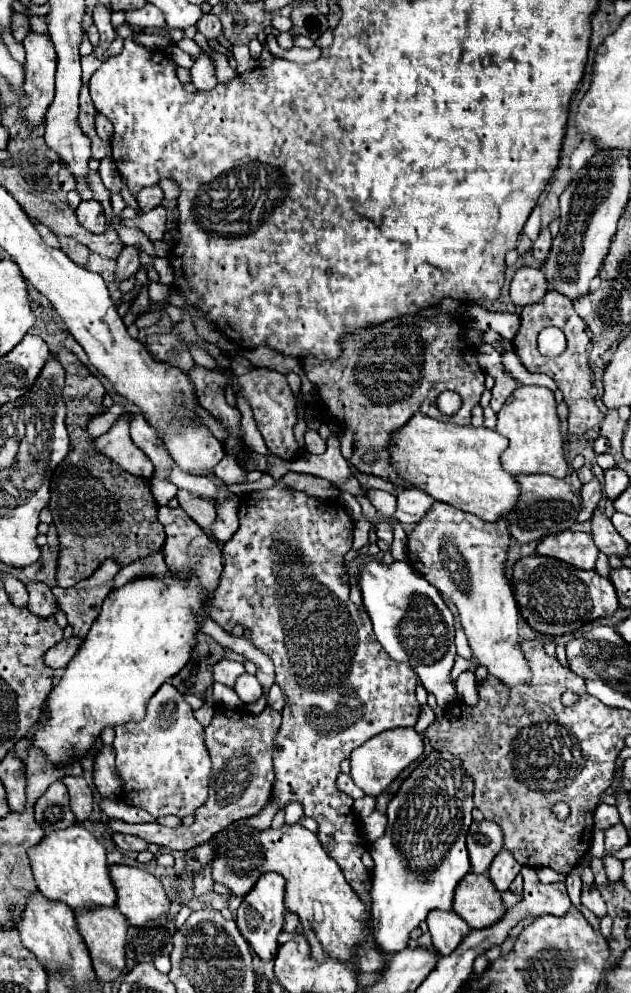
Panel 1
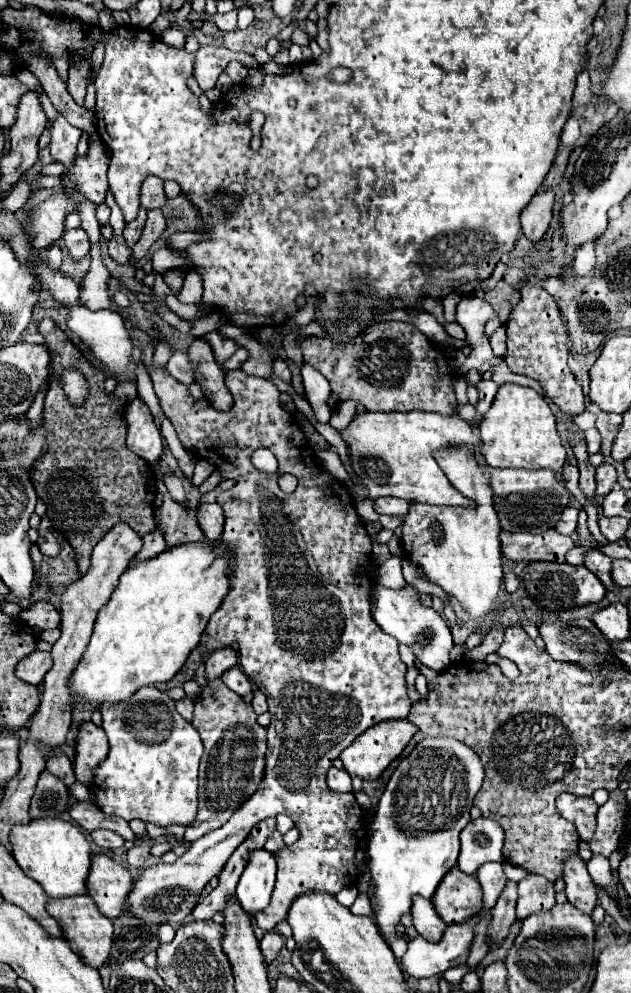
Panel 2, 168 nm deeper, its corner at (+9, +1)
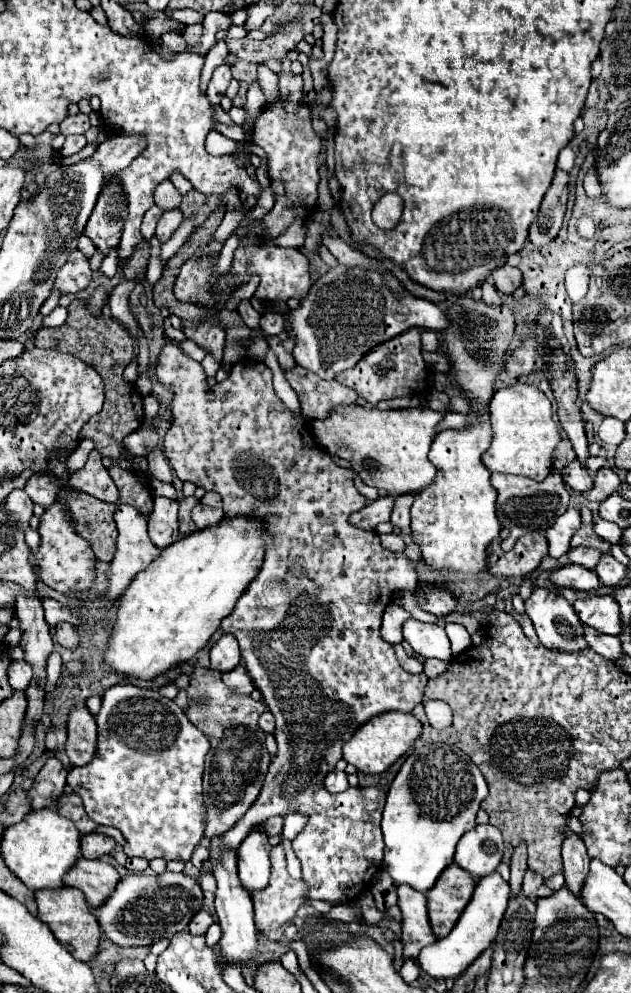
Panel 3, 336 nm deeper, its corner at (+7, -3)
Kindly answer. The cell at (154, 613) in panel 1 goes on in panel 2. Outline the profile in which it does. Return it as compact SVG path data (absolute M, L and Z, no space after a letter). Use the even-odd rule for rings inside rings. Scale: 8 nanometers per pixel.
M208 542L168 548L156 558L150 558L134 568L128 568L120 576L120 582L114 588L108 604L100 608L90 644L82 660L68 676L72 708L78 700L84 700L94 708L100 708L104 702L120 704L144 686L154 686L158 682L172 680L172 676L184 666L188 654L198 646L210 614L216 612L222 598L226 596L228 572L230 566L226 560L226 548L220 544L212 546Z

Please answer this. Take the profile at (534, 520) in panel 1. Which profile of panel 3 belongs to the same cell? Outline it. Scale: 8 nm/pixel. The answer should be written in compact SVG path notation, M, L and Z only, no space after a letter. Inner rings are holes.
M556 470L544 482L534 482L526 476L494 472L492 486L498 492L496 516L498 516L500 524L510 530L512 540L516 540L528 532L546 532L556 522L556 518L568 510L570 494L568 494L568 490Z

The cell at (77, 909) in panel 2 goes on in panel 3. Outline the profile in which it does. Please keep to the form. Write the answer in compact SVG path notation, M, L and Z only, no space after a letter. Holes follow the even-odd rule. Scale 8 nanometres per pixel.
M58 888L58 892L34 892L38 904L38 918L50 926L56 940L70 950L70 954L82 962L90 962L98 952L100 926L90 912L90 906L84 900L84 894L76 888Z

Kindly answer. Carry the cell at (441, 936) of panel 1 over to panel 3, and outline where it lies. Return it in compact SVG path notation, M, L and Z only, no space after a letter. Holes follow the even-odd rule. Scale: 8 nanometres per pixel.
M400 884L398 908L402 912L404 958L416 958L424 946L436 942L436 936L428 922L426 896L422 892L414 892L414 888L408 884Z

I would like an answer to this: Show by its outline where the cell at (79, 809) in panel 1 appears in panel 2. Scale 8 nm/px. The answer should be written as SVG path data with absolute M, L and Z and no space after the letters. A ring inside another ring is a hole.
M58 748L52 750L50 754L48 754L48 764L46 764L48 772L52 772L56 778L60 778L60 780L64 782L66 788L70 788L70 786L76 782L70 760L68 760L68 758L58 750ZM50 754L52 754L52 756L50 756Z

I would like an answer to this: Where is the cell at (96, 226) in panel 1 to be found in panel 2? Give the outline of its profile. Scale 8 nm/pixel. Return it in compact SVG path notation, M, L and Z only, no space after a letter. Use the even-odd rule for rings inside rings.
M74 228L74 230L66 230L64 232L64 244L70 252L72 258L82 258L90 252L90 244L88 244L88 234L82 228Z

